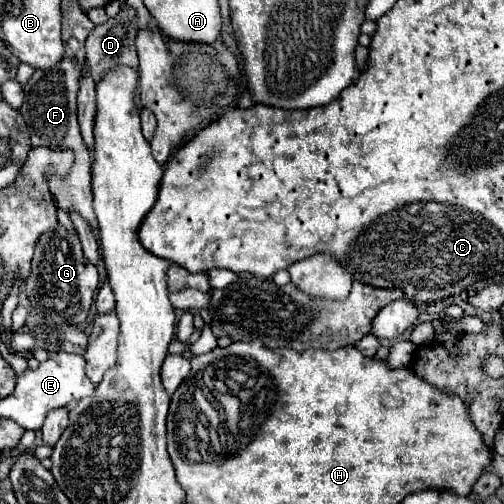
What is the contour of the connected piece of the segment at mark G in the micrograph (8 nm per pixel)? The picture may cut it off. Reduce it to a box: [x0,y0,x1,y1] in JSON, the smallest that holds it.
[24,224,96,326]

